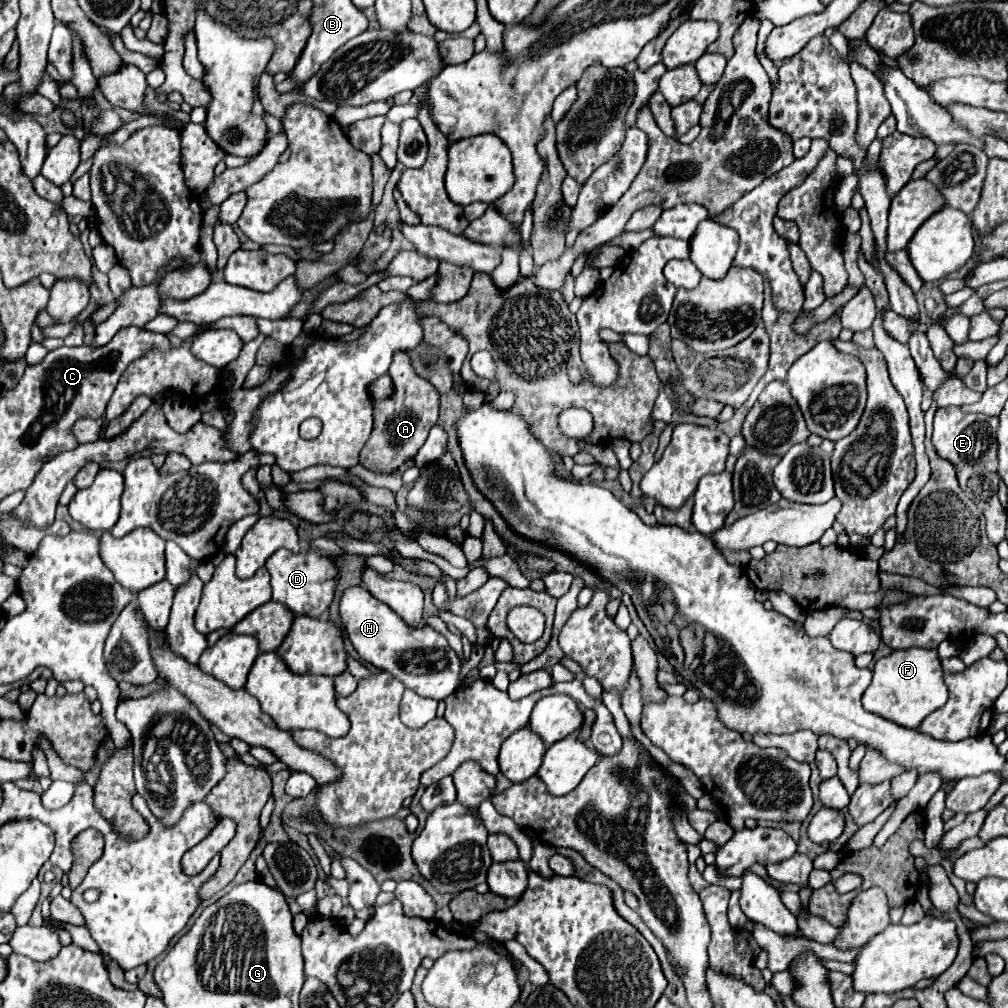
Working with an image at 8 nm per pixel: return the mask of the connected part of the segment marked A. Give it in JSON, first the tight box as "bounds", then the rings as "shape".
{"bounds":[361,352,439,472],"shape":[[[399,352],[393,358],[393,364],[389,368],[389,376],[395,384],[395,394],[389,400],[375,400],[375,426],[373,432],[361,450],[361,464],[369,470],[381,470],[381,472],[393,472],[399,468],[407,458],[415,456],[423,442],[427,440],[429,430],[437,424],[439,418],[439,392],[437,388],[421,378],[413,370],[413,362],[409,354]]]}

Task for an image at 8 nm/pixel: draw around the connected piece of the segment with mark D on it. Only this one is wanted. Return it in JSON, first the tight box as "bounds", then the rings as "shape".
{"bounds":[265,550,335,618],"shape":[[[277,550],[265,564],[265,568],[271,574],[271,588],[273,588],[273,600],[285,604],[295,616],[305,614],[311,618],[319,618],[333,600],[333,586],[335,586],[335,564],[319,556],[317,552],[299,552],[293,554],[289,550]]]}

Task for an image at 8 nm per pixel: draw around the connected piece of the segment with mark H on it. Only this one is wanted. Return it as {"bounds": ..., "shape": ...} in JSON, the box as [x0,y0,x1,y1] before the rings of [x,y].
{"bounds":[339,586,463,700],"shape":[[[351,586],[343,592],[339,602],[339,616],[341,626],[345,628],[357,654],[373,666],[391,672],[419,696],[445,700],[463,682],[461,658],[449,648],[443,634],[431,626],[407,626],[393,610],[387,608],[387,604],[373,598],[365,586]]]}

